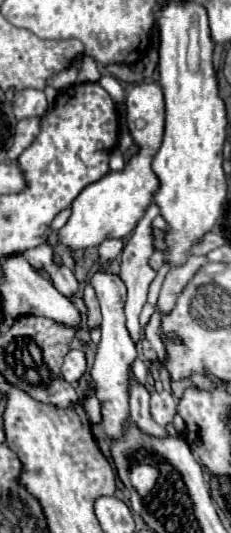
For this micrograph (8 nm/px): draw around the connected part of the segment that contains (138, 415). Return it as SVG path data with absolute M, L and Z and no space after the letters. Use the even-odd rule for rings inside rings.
M131 372L131 398L129 398L129 410L131 410L131 420L147 434L153 436L165 436L165 428L159 426L149 412L149 398L151 394L143 384L135 380L135 374Z

